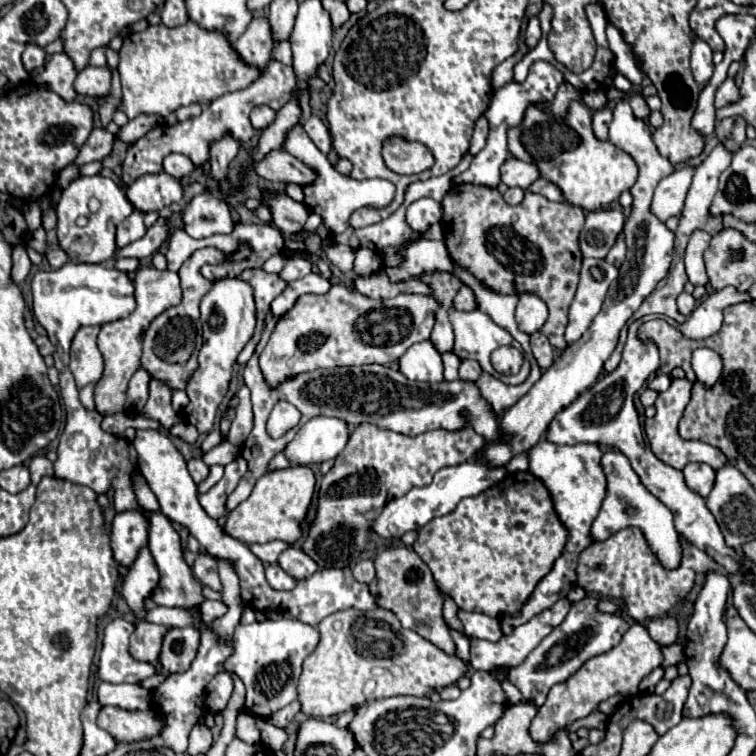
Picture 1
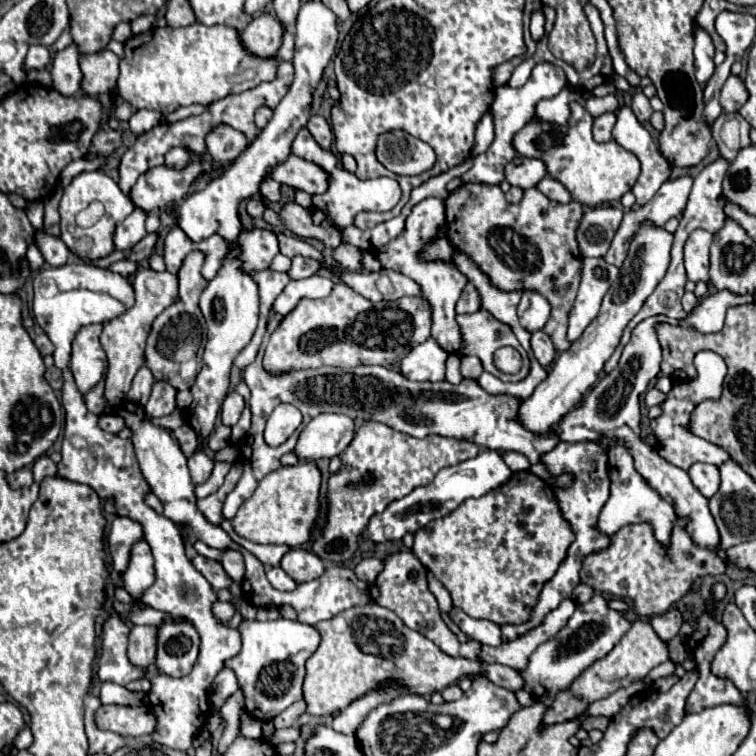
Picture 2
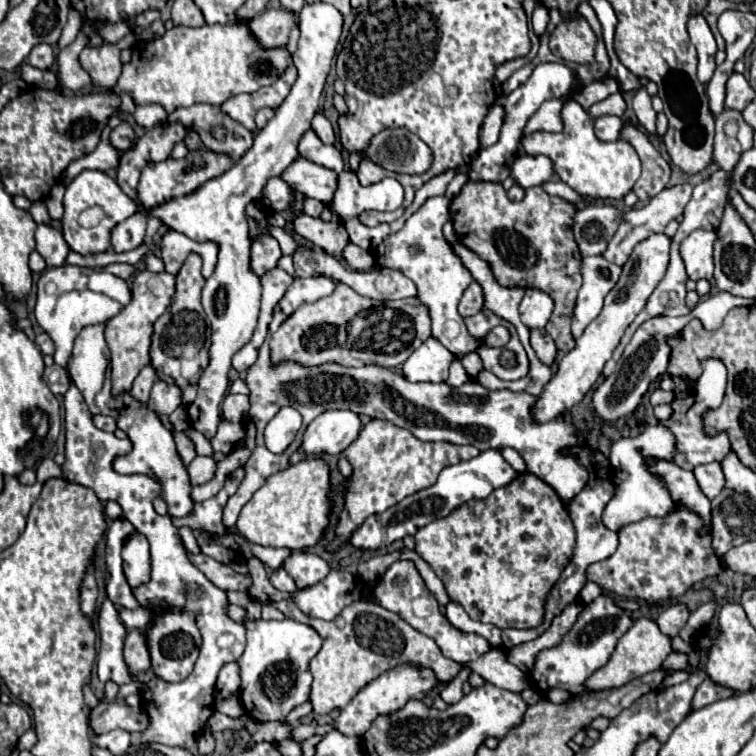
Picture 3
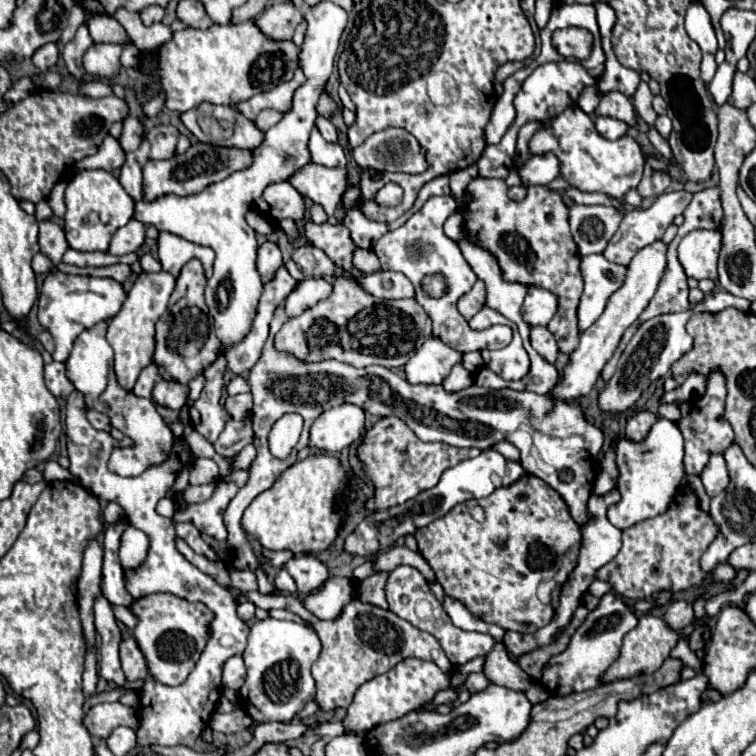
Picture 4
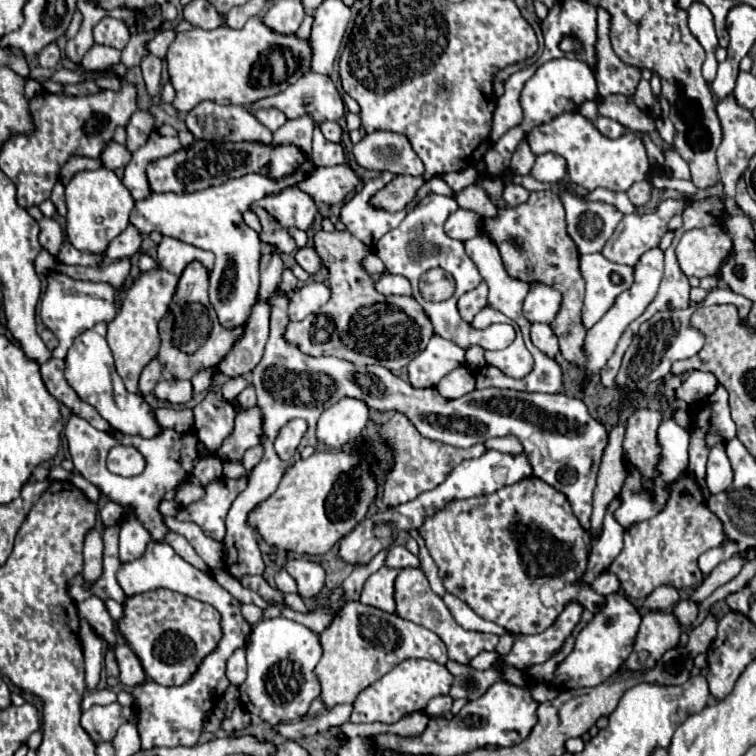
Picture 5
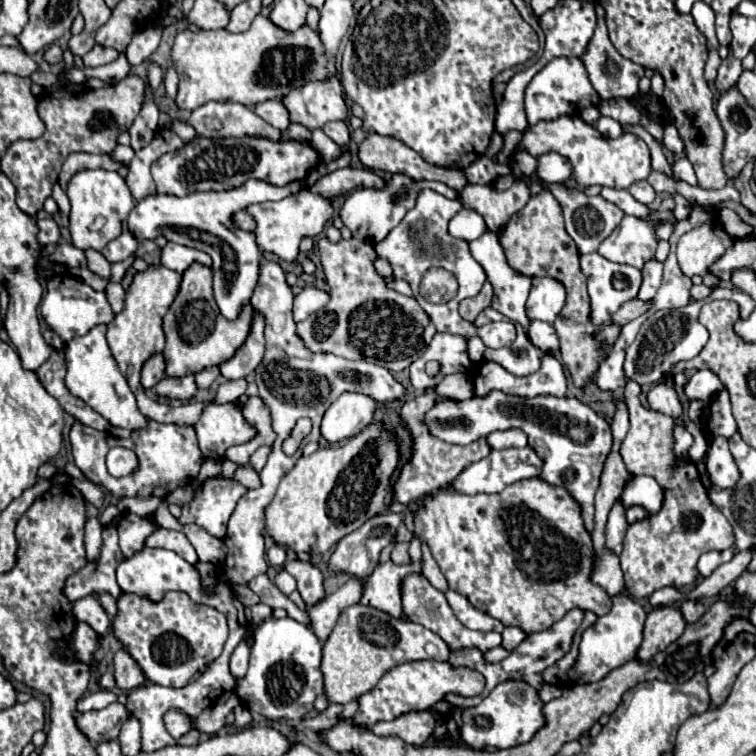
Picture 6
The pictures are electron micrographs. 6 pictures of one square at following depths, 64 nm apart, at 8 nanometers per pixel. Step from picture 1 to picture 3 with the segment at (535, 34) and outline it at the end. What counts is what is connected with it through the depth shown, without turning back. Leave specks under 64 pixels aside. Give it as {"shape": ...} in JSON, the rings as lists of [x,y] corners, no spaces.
{"shape":[[[540,2],[538,6],[536,6],[536,10],[534,10],[534,14],[532,14],[532,26],[534,26],[534,32],[540,36],[544,30],[546,30],[546,26],[548,26],[548,8]]]}

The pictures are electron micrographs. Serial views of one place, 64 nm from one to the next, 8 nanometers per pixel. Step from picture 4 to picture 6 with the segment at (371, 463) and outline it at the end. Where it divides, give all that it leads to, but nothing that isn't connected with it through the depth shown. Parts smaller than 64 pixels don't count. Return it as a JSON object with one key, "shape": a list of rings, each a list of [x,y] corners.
{"shape":[[[426,390],[424,394],[420,394],[416,398],[408,398],[406,404],[400,410],[402,418],[406,420],[406,426],[410,428],[410,432],[414,436],[414,454],[412,454],[412,460],[408,462],[408,466],[404,466],[398,482],[394,484],[394,500],[396,502],[410,504],[410,502],[418,500],[420,496],[424,496],[426,492],[432,492],[432,490],[440,488],[442,484],[452,482],[460,472],[464,472],[464,468],[468,468],[468,464],[474,464],[476,460],[482,460],[490,452],[490,446],[488,446],[486,438],[476,440],[476,442],[466,444],[466,446],[438,442],[436,436],[432,436],[428,432],[428,426],[424,424],[424,416],[432,408],[432,404],[436,404],[436,400],[448,400],[448,398],[442,398],[436,390]]]}

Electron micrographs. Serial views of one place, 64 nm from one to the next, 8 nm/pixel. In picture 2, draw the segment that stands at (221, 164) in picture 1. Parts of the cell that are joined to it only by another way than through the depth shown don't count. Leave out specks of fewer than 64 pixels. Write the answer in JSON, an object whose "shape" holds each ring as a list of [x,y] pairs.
{"shape":[[[218,124],[206,136],[206,148],[214,164],[228,164],[236,160],[248,146],[248,138],[228,124]]]}

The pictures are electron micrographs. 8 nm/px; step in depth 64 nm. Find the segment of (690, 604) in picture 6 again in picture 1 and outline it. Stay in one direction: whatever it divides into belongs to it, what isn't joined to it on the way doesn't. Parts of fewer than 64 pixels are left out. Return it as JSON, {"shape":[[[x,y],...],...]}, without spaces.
{"shape":[[[662,616],[662,618],[654,618],[648,622],[648,632],[650,636],[660,644],[660,646],[668,646],[676,640],[678,636],[678,620],[672,616]]]}

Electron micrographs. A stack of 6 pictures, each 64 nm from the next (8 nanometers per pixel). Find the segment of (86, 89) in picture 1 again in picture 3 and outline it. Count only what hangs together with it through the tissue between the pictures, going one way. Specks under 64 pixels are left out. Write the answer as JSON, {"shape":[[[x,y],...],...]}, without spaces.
{"shape":[[[134,34],[124,36],[124,40],[116,44],[100,44],[96,48],[84,48],[80,54],[82,68],[92,76],[94,86],[98,88],[114,88],[114,84],[120,78],[122,62],[120,62],[120,50],[130,48],[136,42]]]}

